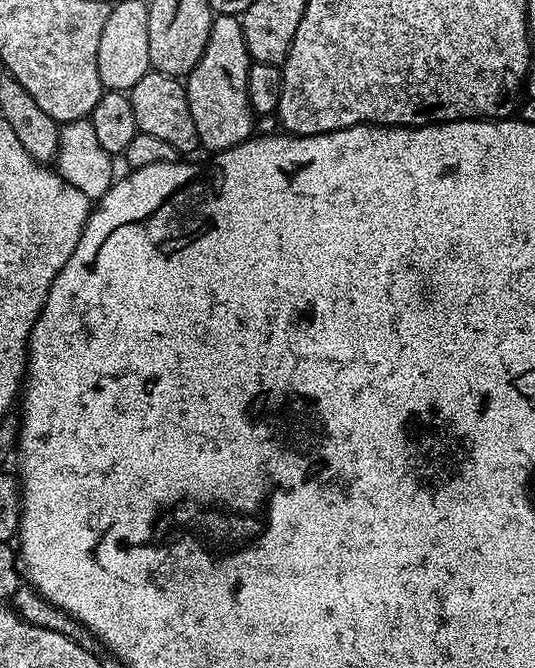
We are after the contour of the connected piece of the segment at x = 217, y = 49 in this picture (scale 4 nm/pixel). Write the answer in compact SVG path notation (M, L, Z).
M217 15L212 21L206 50L202 50L198 66L194 66L194 70L186 77L190 118L194 118L201 149L209 148L209 153L215 154L238 146L253 135L254 113L246 90L249 63L246 38L242 34L239 19Z

